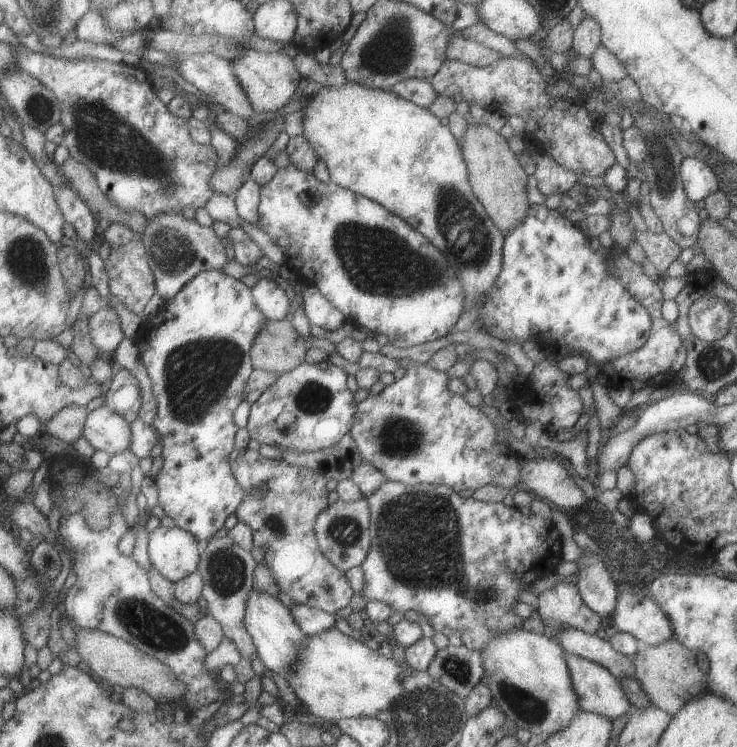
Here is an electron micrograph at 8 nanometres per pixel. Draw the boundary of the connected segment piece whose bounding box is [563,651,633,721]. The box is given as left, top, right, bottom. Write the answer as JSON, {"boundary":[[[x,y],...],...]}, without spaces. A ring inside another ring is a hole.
{"boundary":[[[563,652],[563,660],[565,660],[565,668],[569,674],[569,680],[573,688],[573,692],[577,698],[577,706],[583,711],[601,714],[611,721],[618,717],[627,717],[632,712],[630,703],[625,698],[625,692],[619,684],[619,679],[615,679],[603,666],[580,658],[575,654]]]}

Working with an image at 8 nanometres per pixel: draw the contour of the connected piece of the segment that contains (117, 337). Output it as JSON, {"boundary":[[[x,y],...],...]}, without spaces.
{"boundary":[[[108,305],[90,318],[89,326],[93,342],[101,354],[112,356],[126,338],[119,312]]]}

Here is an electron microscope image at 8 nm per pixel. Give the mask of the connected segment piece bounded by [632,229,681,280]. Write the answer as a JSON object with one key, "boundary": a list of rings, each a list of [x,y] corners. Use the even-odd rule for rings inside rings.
{"boundary":[[[635,229],[632,231],[636,244],[641,247],[649,263],[657,268],[657,273],[659,272],[659,274],[661,274],[661,280],[667,279],[667,266],[669,266],[675,258],[677,259],[681,249],[663,232],[654,234],[647,229],[645,232],[639,232]]]}

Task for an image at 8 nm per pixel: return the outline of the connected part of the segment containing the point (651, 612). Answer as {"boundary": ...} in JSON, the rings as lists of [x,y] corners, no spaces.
{"boundary":[[[639,586],[617,593],[611,619],[613,630],[631,634],[641,645],[656,646],[673,637],[668,618]]]}

